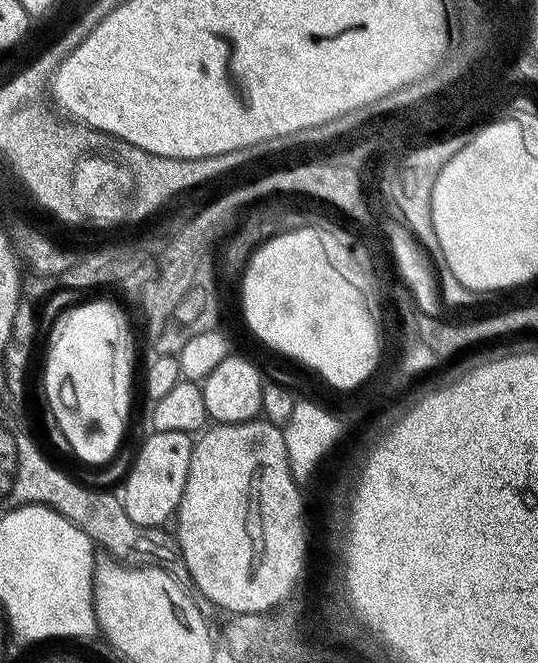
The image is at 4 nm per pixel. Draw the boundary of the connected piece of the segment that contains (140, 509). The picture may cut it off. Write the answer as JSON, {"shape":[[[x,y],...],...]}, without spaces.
{"shape":[[[153,431],[152,437],[140,448],[128,477],[124,480],[122,499],[126,514],[138,526],[164,526],[175,517],[180,499],[186,490],[186,474],[190,474],[193,437],[187,432]]]}

